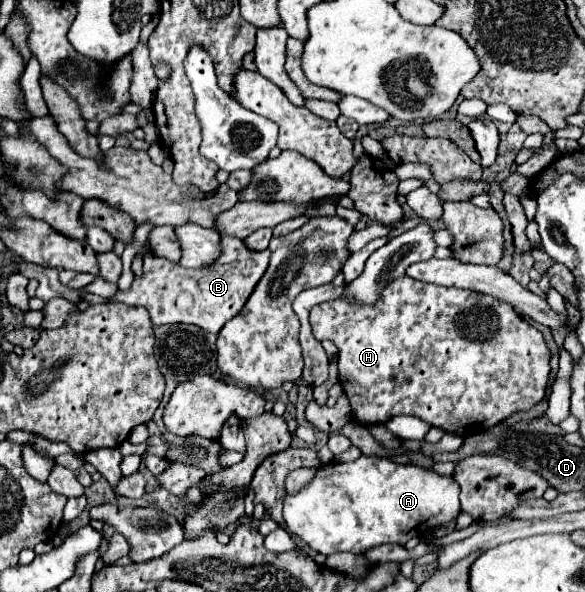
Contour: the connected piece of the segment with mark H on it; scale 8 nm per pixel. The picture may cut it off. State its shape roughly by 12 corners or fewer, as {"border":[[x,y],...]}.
{"border":[[399,277],[311,309],[353,417],[477,435],[545,397],[511,305]]}

